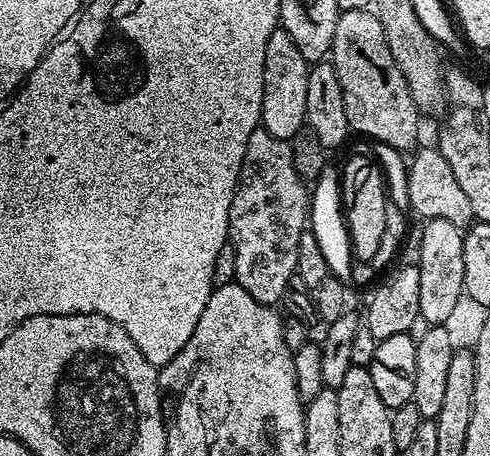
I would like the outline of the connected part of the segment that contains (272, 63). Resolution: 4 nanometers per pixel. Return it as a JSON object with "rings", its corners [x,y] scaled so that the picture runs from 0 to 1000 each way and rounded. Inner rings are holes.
{"rings":[[[576,57],[553,66],[553,83],[545,83],[545,127],[541,129],[541,195],[537,197],[537,232],[529,241],[531,279],[541,281],[561,303],[596,309],[598,296],[616,279],[624,279],[627,250],[627,180],[635,140],[624,134],[602,86]]]}

